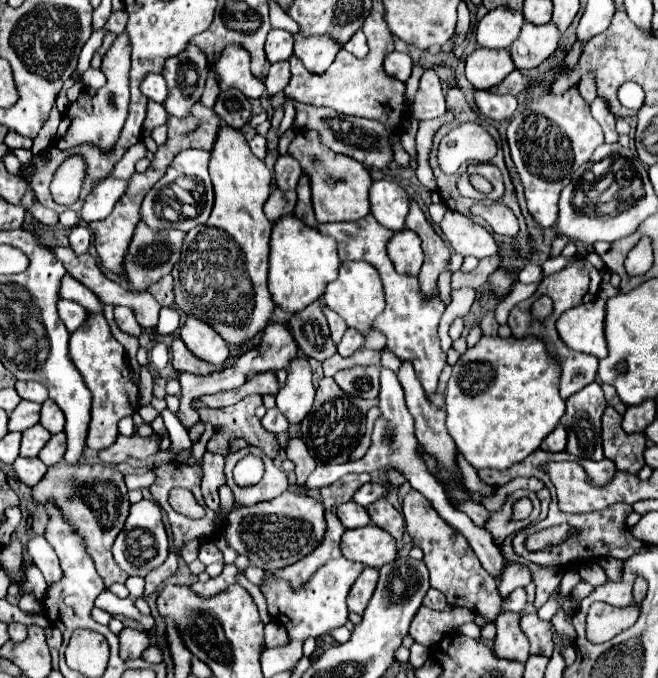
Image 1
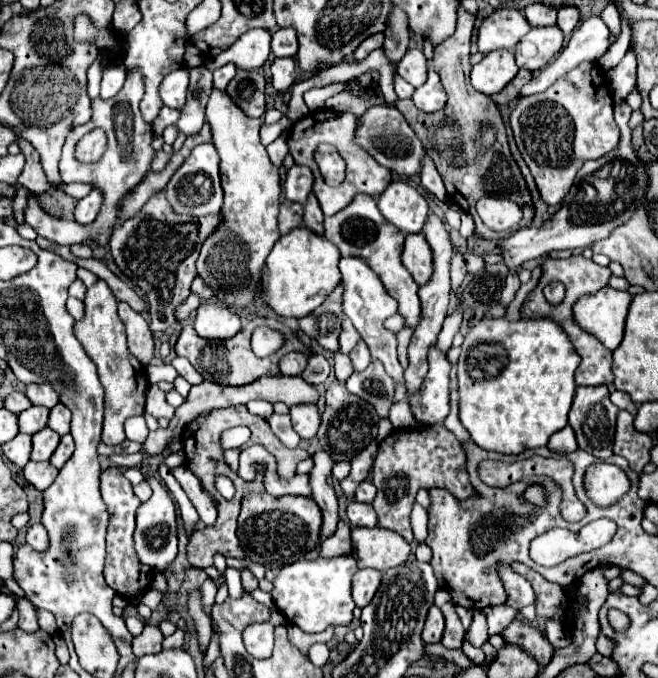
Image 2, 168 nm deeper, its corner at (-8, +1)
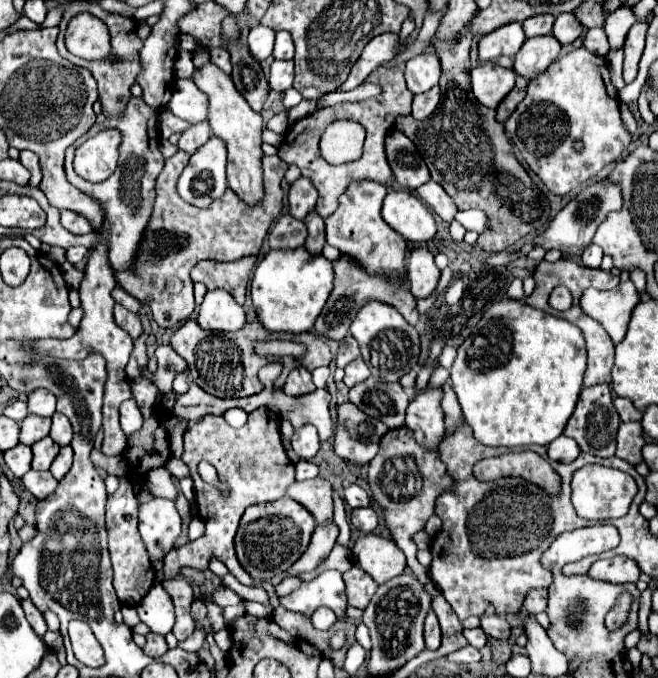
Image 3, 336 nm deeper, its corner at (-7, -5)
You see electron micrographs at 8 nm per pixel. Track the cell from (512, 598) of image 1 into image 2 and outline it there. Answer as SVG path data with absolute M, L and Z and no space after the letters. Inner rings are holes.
M497 605L497 607L487 607L485 615L487 615L489 635L493 635L493 633L501 633L505 627L509 627L509 623L517 617L517 609L509 607L509 605Z

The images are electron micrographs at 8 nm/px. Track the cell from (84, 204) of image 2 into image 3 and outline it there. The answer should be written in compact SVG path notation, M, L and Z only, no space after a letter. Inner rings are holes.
M62 211L62 225L74 235L86 235L92 231L88 221L84 221L84 217L80 217L78 213L72 213L72 211Z

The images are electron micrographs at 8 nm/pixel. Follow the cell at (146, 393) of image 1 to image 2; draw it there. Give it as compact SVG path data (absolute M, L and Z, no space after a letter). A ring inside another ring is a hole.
M119 303L119 317L121 317L121 321L127 329L127 347L129 347L129 351L143 365L149 365L151 359L155 357L155 343L153 343L149 323L143 319L143 315L133 311L127 303Z

